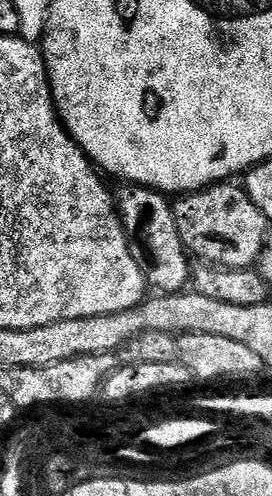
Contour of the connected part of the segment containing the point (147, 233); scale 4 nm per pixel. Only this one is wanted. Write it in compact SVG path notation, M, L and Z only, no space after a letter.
M124 183L119 187L121 189L117 188L114 193L116 210L120 212L120 222L126 231L126 239L130 243L130 255L134 255L134 259L143 269L147 284L151 288L153 285L156 288L153 290L164 295L187 290L190 285L190 264L188 265L190 254L182 243L182 235L178 235L178 223L174 219L172 210L173 202L160 190L147 189L144 185Z

